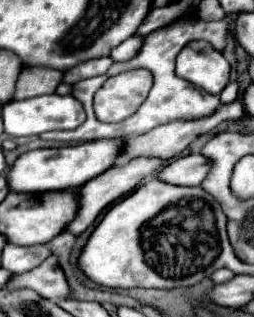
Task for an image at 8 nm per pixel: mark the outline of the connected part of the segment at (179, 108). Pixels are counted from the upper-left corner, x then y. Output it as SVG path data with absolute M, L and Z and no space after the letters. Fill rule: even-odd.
M228 17L220 19L220 21L202 21L202 19L182 21L182 19L176 19L170 25L152 31L150 35L144 37L144 43L142 43L136 57L132 57L128 61L122 61L122 63L114 63L106 75L84 79L84 81L78 81L78 83L72 85L72 95L82 101L82 105L86 109L86 115L88 115L84 125L80 125L76 131L48 131L48 133L42 133L40 137L48 139L48 141L62 141L62 143L84 143L84 141L96 141L96 139L128 139L128 137L134 137L134 135L148 133L150 129L154 129L158 125L166 125L166 123L170 123L174 119L198 119L198 117L206 117L206 115L214 113L214 109L220 105L220 99L206 93L206 91L202 91L202 89L198 89L198 87L192 87L192 83L176 77L174 63L176 63L176 55L180 53L180 49L186 43L194 41L194 39L206 39L216 49L224 51L226 35L230 31L228 23L230 23ZM132 67L144 67L154 75L154 85L152 85L146 101L142 103L142 107L132 117L128 117L128 119L124 119L120 123L102 123L102 121L98 121L94 117L94 111L92 111L92 97L98 91L100 83L104 83L106 77L118 75L118 73L128 71ZM82 135L86 135L86 137L82 137ZM92 135L98 135L98 137L92 137Z

